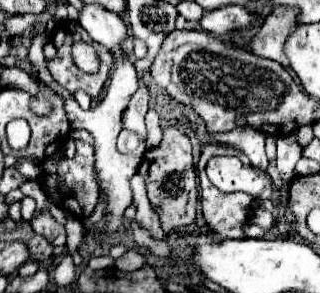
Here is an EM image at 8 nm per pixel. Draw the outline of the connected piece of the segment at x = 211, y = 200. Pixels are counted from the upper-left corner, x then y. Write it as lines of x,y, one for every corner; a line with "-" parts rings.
209,142
209,144
203,144
203,146
201,146
201,156
199,156
199,166
197,166
197,168
199,168
199,178
201,178
201,182
199,182
199,186
201,186
201,212
203,212
203,218
205,218
207,228
209,228
207,236
243,238
243,236
245,236
243,228
245,228
245,224
251,220
251,214
253,214
253,202
255,202
255,198
253,198
251,194
245,194
245,192
231,192
231,194
223,194
221,190
217,190
217,188
209,182
209,178
207,178
207,174
205,174
205,164
207,164
207,160
209,160
211,156
217,156
217,154
237,156
237,158
245,164
245,168
251,168
249,158
247,158
241,150
237,150
237,148
223,146
223,144
217,144
217,142

